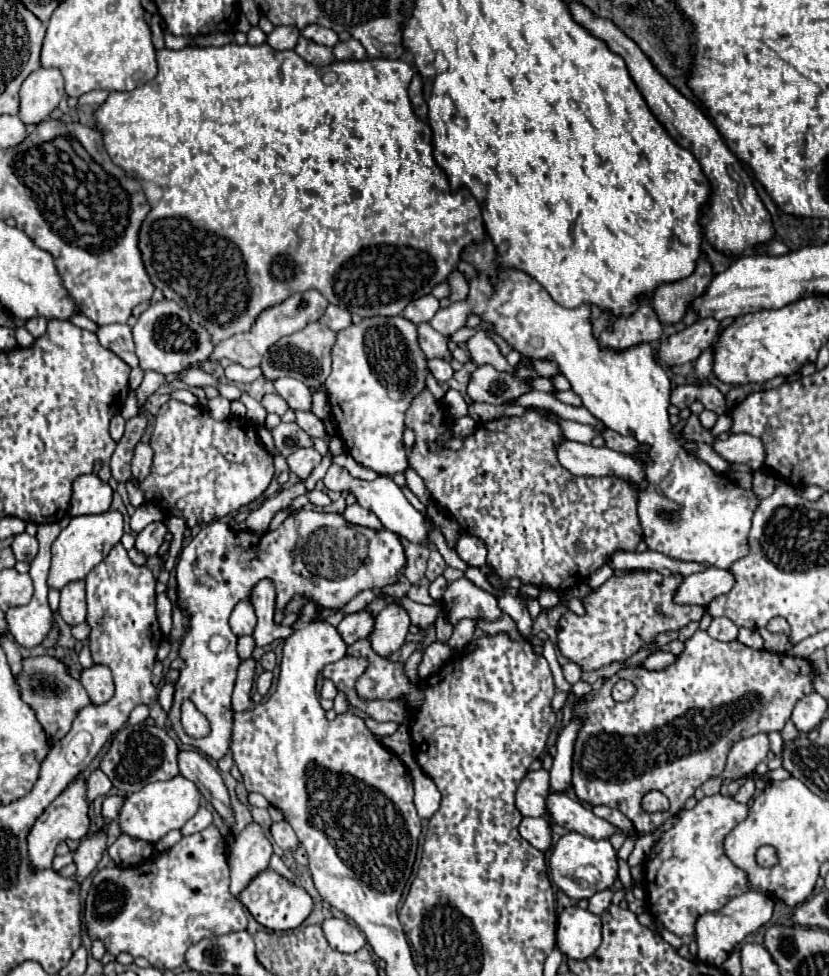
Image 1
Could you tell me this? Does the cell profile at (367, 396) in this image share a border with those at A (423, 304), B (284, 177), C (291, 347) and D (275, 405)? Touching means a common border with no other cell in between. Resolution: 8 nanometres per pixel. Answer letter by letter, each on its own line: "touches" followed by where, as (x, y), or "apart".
A: touches (408, 319)
B: touches (379, 316)
C: touches (330, 360)
D: apart

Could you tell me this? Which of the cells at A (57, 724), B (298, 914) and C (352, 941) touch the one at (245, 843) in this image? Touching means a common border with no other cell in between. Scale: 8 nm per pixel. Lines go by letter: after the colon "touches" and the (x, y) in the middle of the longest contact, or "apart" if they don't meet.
A: apart
B: touches (251, 881)
C: apart

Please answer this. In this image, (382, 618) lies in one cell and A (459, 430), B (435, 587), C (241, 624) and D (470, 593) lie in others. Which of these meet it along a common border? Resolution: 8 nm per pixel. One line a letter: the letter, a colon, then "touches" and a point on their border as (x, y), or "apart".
A: apart
B: apart
C: apart
D: apart

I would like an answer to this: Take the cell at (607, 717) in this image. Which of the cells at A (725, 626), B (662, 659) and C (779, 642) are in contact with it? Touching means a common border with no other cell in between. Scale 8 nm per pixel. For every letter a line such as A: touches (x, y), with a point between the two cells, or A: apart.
A: touches (718, 639)
B: touches (659, 669)
C: touches (772, 650)

